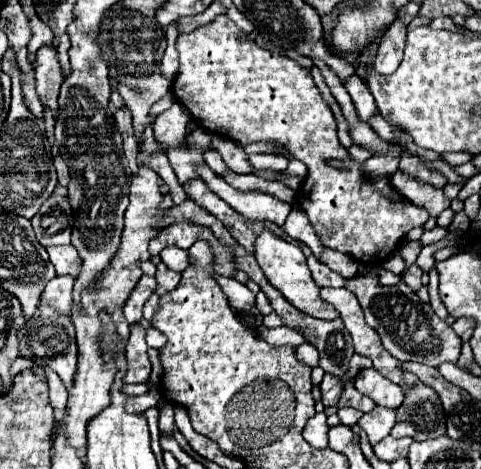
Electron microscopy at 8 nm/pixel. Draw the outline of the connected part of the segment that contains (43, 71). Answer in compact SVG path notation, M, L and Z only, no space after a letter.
M53 45L41 47L37 51L37 61L35 61L35 79L37 79L37 93L43 103L43 107L51 109L53 117L57 119L57 97L59 97L59 87L63 83L63 75L59 69L57 61L57 51Z

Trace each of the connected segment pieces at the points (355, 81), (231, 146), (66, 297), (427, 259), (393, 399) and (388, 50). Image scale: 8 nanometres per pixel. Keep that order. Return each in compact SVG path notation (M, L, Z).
M351 75L345 81L345 89L349 91L349 95L351 95L353 103L355 103L355 109L357 109L357 115L361 117L361 121L369 123L371 115L377 111L377 105L375 105L375 101L371 97L371 91L363 83L363 79L359 75Z
M213 135L213 137L211 137L211 147L213 147L215 151L219 151L219 155L223 157L223 161L227 163L227 167L229 167L233 173L247 175L247 173L253 173L253 171L255 171L255 169L249 165L247 153L243 151L243 147L237 145L237 143L233 143L231 139L221 137L221 135Z
M55 277L47 283L45 291L43 291L43 299L49 301L49 305L53 305L59 313L71 313L71 291L73 291L73 277Z
M443 239L443 241L439 241L439 243L433 243L433 245L427 245L427 247L423 247L423 249L421 249L421 253L419 253L419 257L417 257L417 261L415 261L415 265L417 265L421 271L429 273L429 271L433 269L433 265L435 265L433 253L435 253L437 249L445 247L445 245L447 245L447 241Z
M363 369L357 377L355 377L355 387L359 389L359 393L371 397L377 405L383 407L399 407L403 403L403 389L395 383L391 383L389 379L385 379L379 371L371 369Z
M397 17L389 29L383 33L381 41L379 41L379 49L377 49L377 57L373 63L373 69L381 75L389 75L393 73L403 57L403 49L405 49L405 37L407 37L407 25L409 25L411 17Z

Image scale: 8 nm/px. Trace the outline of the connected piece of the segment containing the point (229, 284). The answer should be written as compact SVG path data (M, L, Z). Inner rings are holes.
M213 275L215 281L219 283L219 287L223 289L225 297L229 297L227 301L233 305L233 309L237 309L239 313L247 313L255 307L255 295L239 281L231 279L231 277L223 277L223 275Z

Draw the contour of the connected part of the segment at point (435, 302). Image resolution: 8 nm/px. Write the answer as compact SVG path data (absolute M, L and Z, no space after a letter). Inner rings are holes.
M433 273L433 277L431 277L431 283L429 283L428 288L429 293L429 304L431 305L433 311L441 317L441 319L447 319L447 309L445 309L445 305L440 299L439 291L437 288L437 279L435 279L435 273Z

